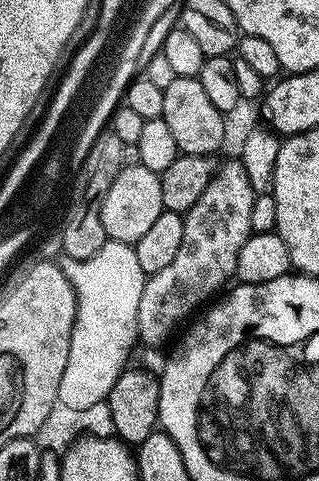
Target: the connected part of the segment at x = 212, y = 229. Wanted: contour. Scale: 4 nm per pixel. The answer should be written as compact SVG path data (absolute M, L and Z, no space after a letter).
M235 159L229 161L228 164L218 165L215 177L211 179L209 186L205 186L205 194L201 194L201 198L197 198L197 202L183 216L183 241L173 262L169 262L165 270L157 270L157 274L148 276L147 285L141 290L141 302L137 310L137 326L139 327L137 336L142 343L144 340L147 344L163 344L171 335L174 337L180 331L179 323L190 312L198 313L212 299L210 296L227 279L235 276L241 246L245 246L247 239L253 235L251 219L256 195L255 188L249 180L249 174L245 174L245 166L242 162Z

